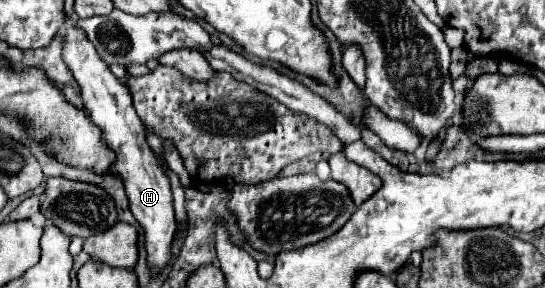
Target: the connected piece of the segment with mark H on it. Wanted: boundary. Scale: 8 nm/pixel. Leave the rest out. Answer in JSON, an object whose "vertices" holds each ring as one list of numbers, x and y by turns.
{"vertices":[[67,19,65,27,67,27,67,41,63,45,63,61,71,69,81,89,83,105,89,111,91,121,101,129,103,141,115,153,113,167,117,175,123,179,129,209,145,231,145,249,151,271,159,271,169,263,171,241,177,229,169,177,165,175,157,155,151,151,147,143,145,127,141,127,141,119,137,119,137,113,133,111,129,89,109,71,109,67,101,61,97,51,93,51,93,45,85,39,85,35,81,35,81,29,75,27,75,19]]}

